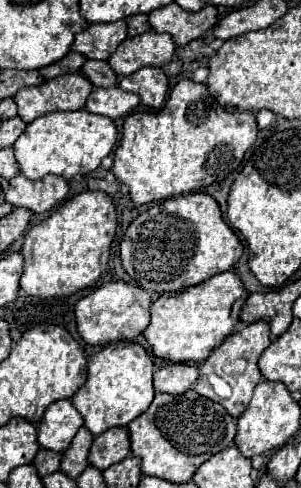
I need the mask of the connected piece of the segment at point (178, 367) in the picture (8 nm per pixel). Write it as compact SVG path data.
M167 364L155 372L155 390L167 394L181 394L189 390L199 378L199 370L193 364Z

